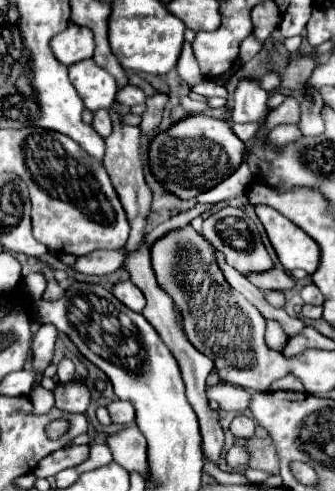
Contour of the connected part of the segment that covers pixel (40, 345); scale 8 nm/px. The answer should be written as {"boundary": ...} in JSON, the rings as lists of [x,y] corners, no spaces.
{"boundary":[[[41,325],[41,329],[35,333],[31,351],[33,351],[33,369],[35,369],[35,383],[33,387],[41,385],[43,371],[53,363],[53,343],[55,343],[57,331],[51,325]]]}

